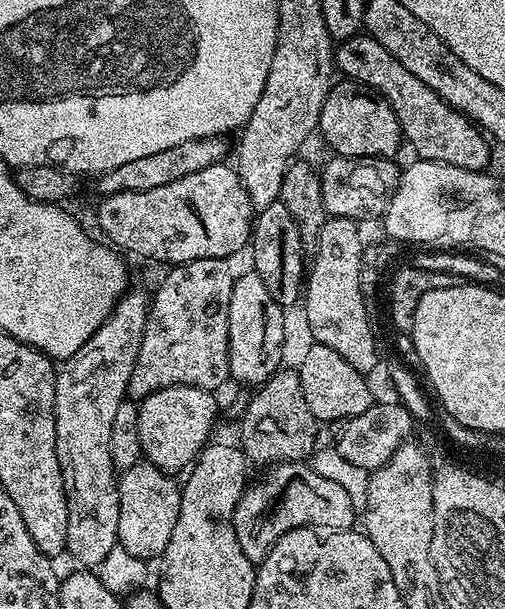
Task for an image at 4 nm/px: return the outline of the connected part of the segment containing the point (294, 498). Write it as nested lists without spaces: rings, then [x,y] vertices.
[[[306,461],[277,462],[268,470],[271,471],[264,478],[257,479],[255,483],[252,481],[244,489],[233,512],[233,528],[237,532],[237,544],[241,544],[241,552],[245,552],[245,556],[249,556],[252,564],[262,562],[265,555],[273,548],[273,544],[277,544],[277,540],[293,528],[314,526],[330,532],[349,530],[356,525],[357,512],[353,508],[353,504],[349,504],[349,496],[345,492],[345,488],[340,488],[333,480],[325,480],[325,476],[320,476]]]

